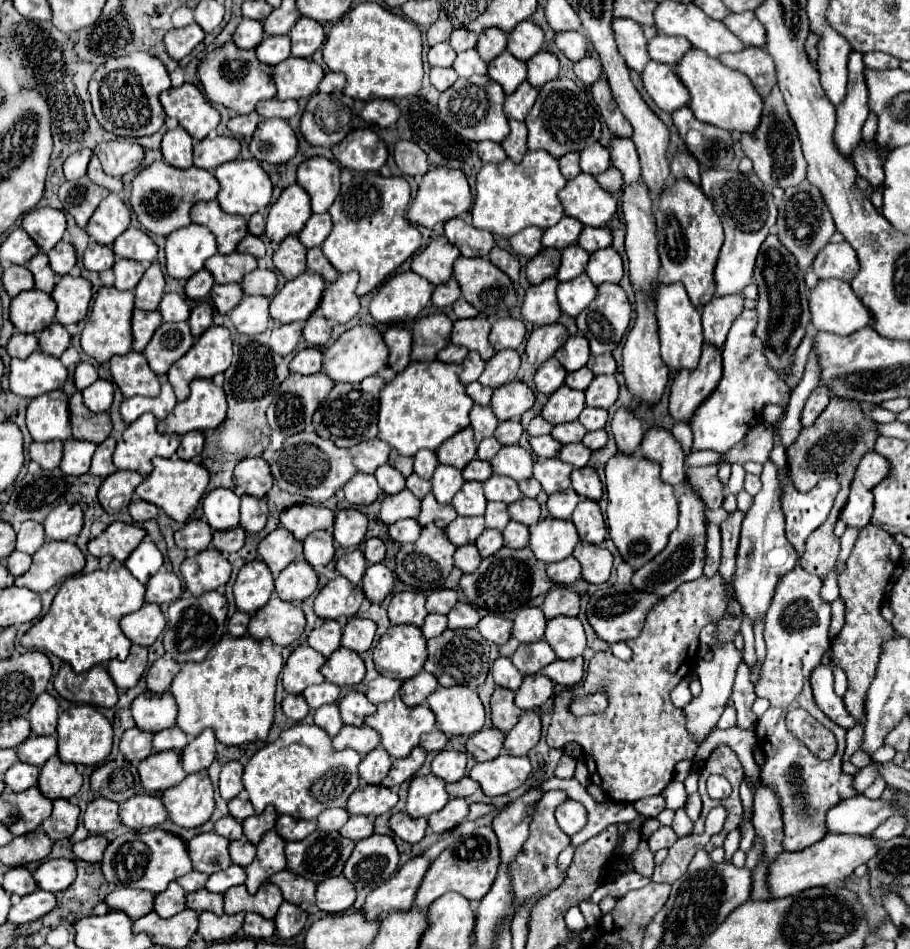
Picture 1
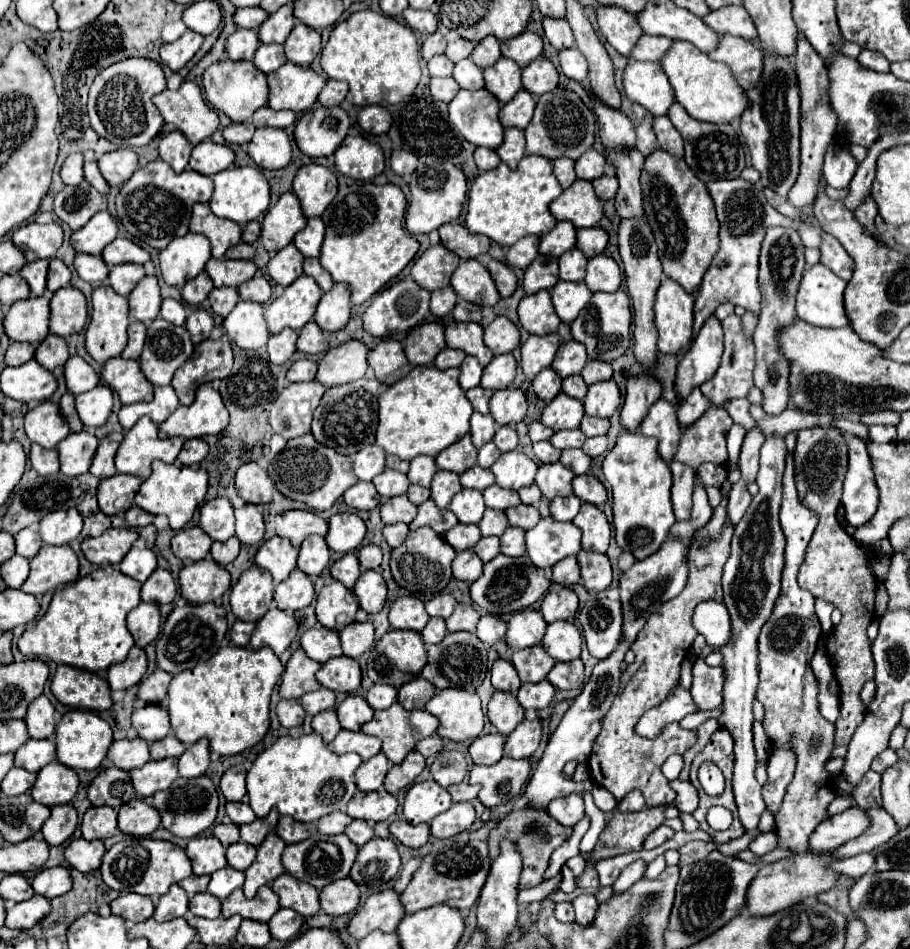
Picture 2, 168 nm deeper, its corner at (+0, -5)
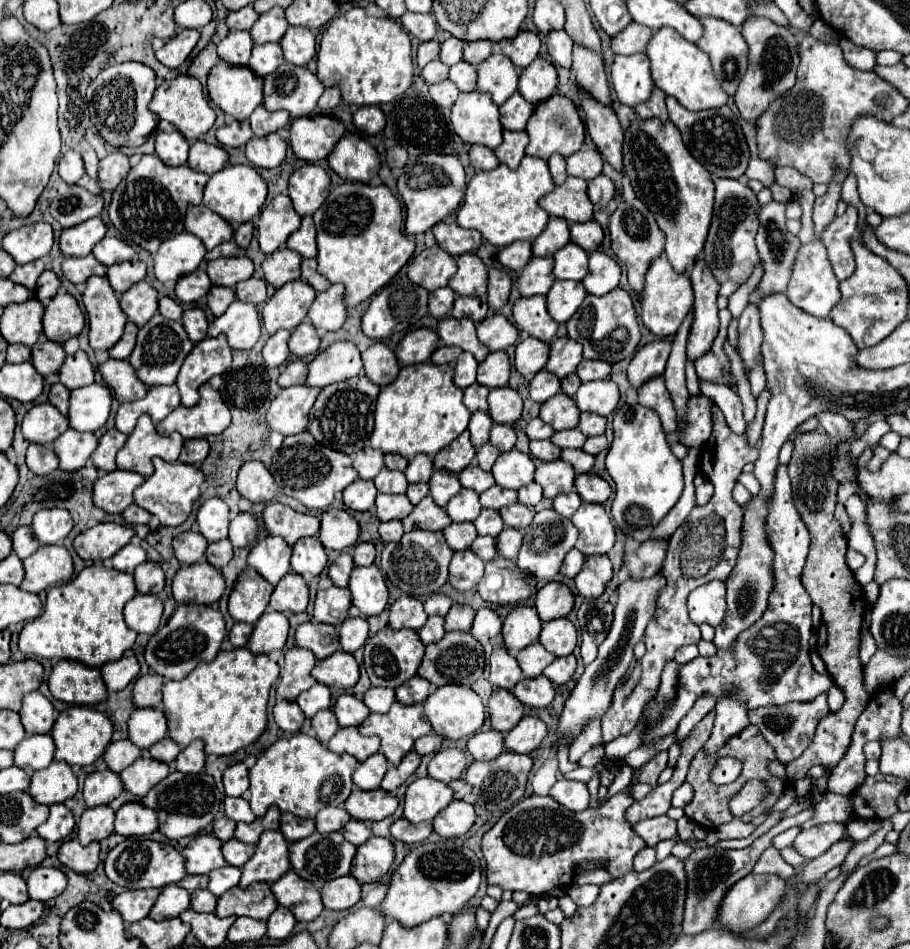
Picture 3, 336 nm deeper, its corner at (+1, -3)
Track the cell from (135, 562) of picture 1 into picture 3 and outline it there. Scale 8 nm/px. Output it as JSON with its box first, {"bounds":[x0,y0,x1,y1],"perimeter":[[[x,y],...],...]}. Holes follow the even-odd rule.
{"bounds":[113,545,147,573],"perimeter":[[[125,545],[115,557],[113,557],[113,567],[125,573],[133,573],[137,569],[137,565],[141,565],[143,561],[147,561],[147,553],[137,547],[137,545]]]}

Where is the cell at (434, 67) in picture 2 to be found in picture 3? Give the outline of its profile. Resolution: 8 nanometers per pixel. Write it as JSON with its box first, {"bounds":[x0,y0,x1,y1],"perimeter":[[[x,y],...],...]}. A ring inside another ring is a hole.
{"bounds":[423,59,449,83],"perimeter":[[[435,59],[435,61],[427,63],[427,65],[425,65],[425,69],[423,69],[423,79],[425,79],[427,83],[443,81],[443,79],[447,79],[447,75],[449,75],[449,67],[447,67],[447,65],[443,65],[439,59]]]}

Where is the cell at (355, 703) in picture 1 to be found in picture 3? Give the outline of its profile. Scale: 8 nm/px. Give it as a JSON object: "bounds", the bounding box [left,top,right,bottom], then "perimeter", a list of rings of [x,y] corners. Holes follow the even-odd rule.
{"bounds":[333,693,371,727],"perimeter":[[[345,693],[345,695],[341,695],[337,699],[333,711],[335,711],[337,721],[339,721],[341,727],[357,727],[371,713],[361,699],[357,699],[357,697],[349,695],[349,693]]]}

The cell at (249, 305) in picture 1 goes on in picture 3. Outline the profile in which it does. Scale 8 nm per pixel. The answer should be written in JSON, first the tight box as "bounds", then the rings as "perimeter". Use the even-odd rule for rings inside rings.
{"bounds":[209,299,261,349],"perimeter":[[[235,299],[229,309],[209,325],[209,337],[217,337],[219,333],[227,335],[233,349],[253,349],[261,337],[257,307]]]}

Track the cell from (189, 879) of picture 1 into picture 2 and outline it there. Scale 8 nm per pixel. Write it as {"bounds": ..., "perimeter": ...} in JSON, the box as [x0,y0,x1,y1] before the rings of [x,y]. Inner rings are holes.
{"bounds":[178,875,210,897],"perimeter":[[[190,875],[188,879],[182,879],[178,885],[192,897],[192,895],[196,895],[196,893],[202,893],[202,891],[206,891],[206,887],[208,887],[208,881],[210,881],[210,877],[208,875],[202,875],[202,877],[196,877],[196,875]]]}

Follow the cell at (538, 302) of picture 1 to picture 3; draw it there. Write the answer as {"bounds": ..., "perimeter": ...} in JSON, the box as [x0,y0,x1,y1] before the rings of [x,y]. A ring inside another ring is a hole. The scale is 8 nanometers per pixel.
{"bounds":[513,295,557,343],"perimeter":[[[545,295],[521,297],[515,301],[513,317],[519,329],[527,331],[531,337],[551,343],[557,333],[557,321],[549,315],[545,305]]]}

